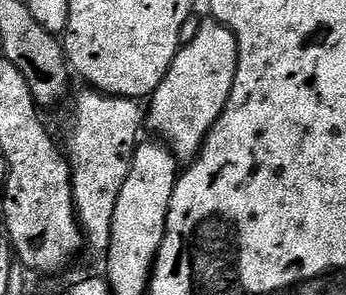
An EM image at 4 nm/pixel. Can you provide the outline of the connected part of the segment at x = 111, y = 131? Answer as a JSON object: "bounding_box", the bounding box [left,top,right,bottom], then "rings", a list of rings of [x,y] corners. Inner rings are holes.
{"bounding_box":[65,90,145,254],"rings":[[[87,90],[75,100],[71,108],[71,129],[67,132],[65,155],[71,161],[71,185],[75,188],[75,208],[79,214],[86,243],[99,254],[106,253],[111,241],[113,212],[117,210],[117,198],[121,194],[121,186],[125,186],[125,178],[129,178],[131,163],[135,160],[135,150],[141,143],[143,128],[145,132],[145,108],[138,100],[130,100],[124,96],[108,96],[106,92]]]}

